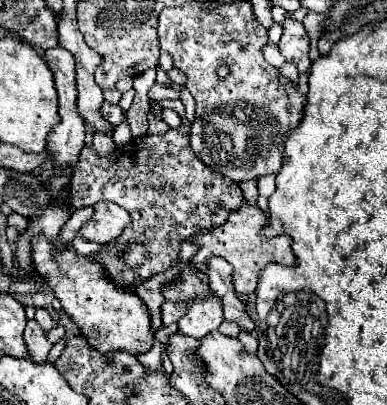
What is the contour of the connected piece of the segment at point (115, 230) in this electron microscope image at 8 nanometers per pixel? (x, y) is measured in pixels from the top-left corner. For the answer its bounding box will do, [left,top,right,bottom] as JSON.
[80,202,132,244]

